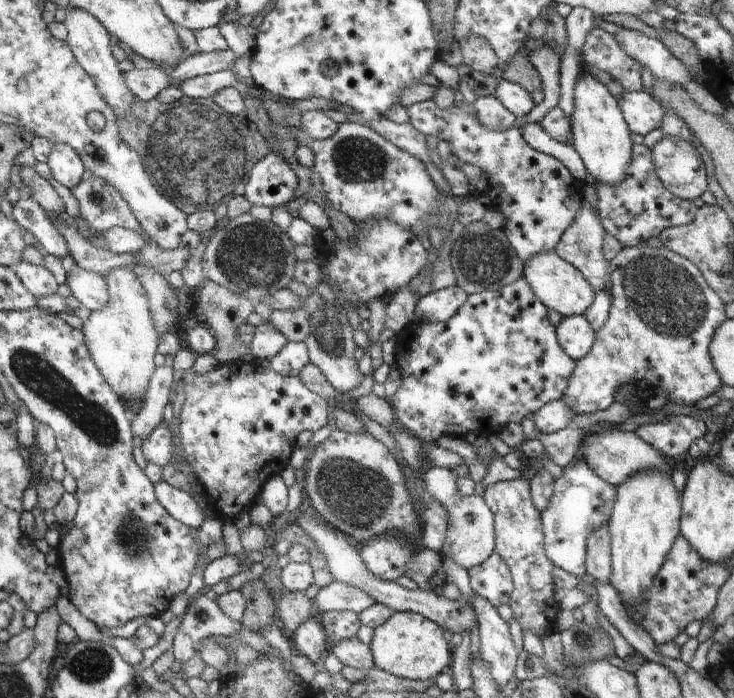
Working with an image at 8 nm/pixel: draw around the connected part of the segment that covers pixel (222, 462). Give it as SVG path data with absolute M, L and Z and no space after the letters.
M238 359L228 364L219 363L204 375L184 369L179 372L179 378L186 383L179 431L183 456L194 468L195 477L203 487L204 504L215 509L224 524L234 522L240 512L248 512L268 478L286 468L297 446L296 436L302 430L316 432L328 422L327 399L304 386L300 377L278 374L255 362L248 364Z

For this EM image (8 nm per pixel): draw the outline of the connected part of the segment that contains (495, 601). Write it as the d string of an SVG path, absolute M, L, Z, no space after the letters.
M492 553L480 566L467 571L471 587L477 595L488 599L495 608L508 604L513 580L508 565L498 553Z

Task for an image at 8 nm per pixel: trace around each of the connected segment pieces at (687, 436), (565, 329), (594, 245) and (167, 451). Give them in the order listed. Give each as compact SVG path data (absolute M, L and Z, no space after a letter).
M670 416L653 425L640 425L634 431L644 442L653 446L673 461L687 452L692 441L700 439L707 432L705 423L698 416Z
M584 315L562 317L555 329L562 350L575 361L590 352L596 338Z
M583 196L573 223L568 226L566 232L562 233L559 243L554 248L564 260L567 260L580 271L580 274L590 283L592 290L596 294L600 290L608 289L611 282L609 262L603 255L604 235L605 228L600 222L599 216L596 215L595 210L590 207L590 204Z
M162 421L152 434L144 441L139 442L142 452L148 463L154 463L164 468L172 460L172 435L166 421Z

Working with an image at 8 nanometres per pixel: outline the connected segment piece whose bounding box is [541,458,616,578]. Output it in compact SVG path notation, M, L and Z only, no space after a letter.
M581 458L564 467L564 475L555 480L548 508L541 514L545 553L554 566L578 578L585 570L588 533L609 521L616 496L616 487L596 476Z

